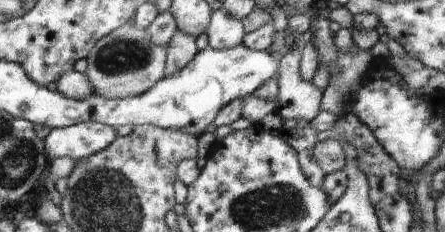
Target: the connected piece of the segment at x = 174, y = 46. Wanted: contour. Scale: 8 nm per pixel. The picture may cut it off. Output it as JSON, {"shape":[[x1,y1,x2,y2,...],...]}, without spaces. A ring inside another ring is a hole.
{"shape":[[178,31,168,41,166,46,165,77,173,76,180,72,197,55,195,46,196,37]]}

